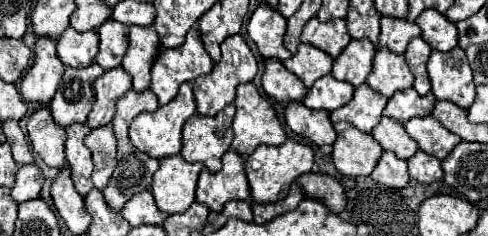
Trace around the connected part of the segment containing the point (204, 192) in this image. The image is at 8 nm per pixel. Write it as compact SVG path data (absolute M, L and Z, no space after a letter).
M229 150L223 154L223 168L211 174L207 168L201 170L197 182L197 200L213 212L221 212L229 200L249 200L249 184L245 176L243 158Z

